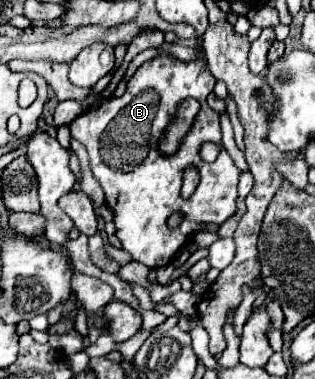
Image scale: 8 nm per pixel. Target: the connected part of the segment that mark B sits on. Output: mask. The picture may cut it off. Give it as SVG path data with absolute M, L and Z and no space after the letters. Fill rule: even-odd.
M168 56L154 58L134 72L120 98L102 100L98 108L80 114L70 124L70 136L84 144L92 174L104 188L106 206L114 212L116 236L122 248L130 252L132 260L148 268L170 264L180 244L186 242L200 222L222 224L236 212L236 186L242 172L230 154L222 148L212 164L206 164L198 156L202 142L222 142L218 112L206 104L206 96L214 90L214 84L216 80L204 62L180 62ZM184 98L196 98L200 102L200 112L176 154L162 156L158 152L158 140L164 132L162 120L166 120L166 124L174 120L178 104ZM188 166L198 168L200 184L194 196L184 200L180 198L180 188ZM176 210L184 212L184 222L176 230L170 230L166 220Z

